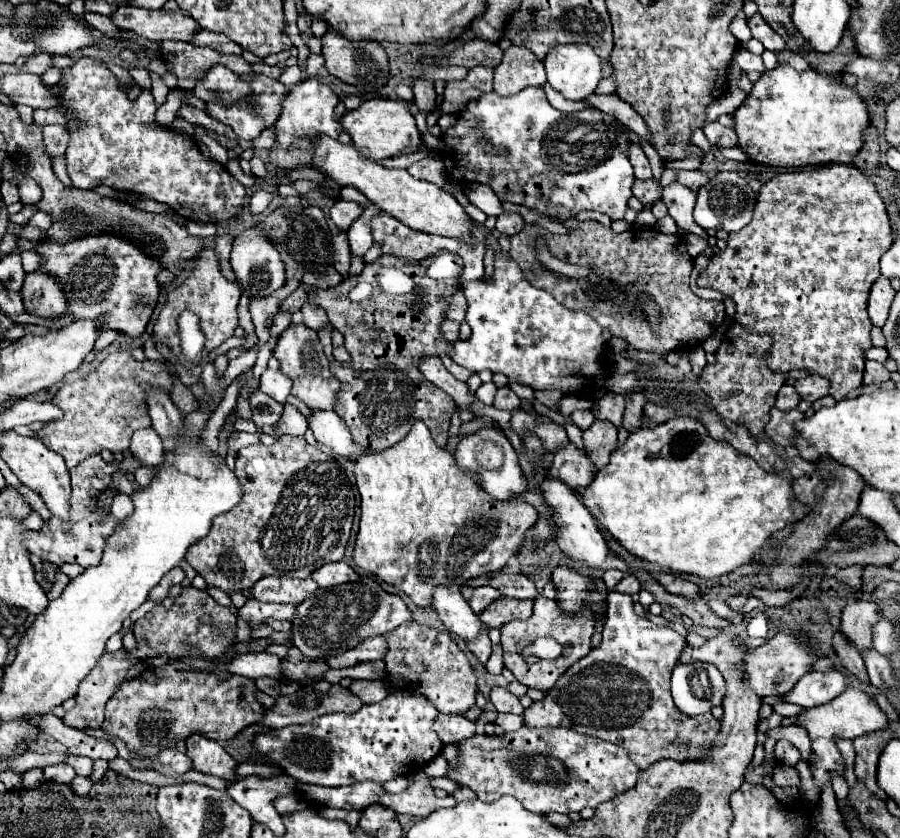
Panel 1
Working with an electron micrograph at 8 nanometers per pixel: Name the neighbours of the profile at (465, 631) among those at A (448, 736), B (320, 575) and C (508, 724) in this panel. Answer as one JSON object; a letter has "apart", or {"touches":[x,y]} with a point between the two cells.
{"A":"apart","B":"apart","C":"apart"}

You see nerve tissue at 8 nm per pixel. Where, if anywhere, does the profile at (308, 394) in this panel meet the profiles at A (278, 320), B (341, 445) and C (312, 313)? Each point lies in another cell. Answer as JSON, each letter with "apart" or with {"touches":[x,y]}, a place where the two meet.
{"A":{"touches":[280,334]},"B":{"touches":[322,409]},"C":{"touches":[309,327]}}

